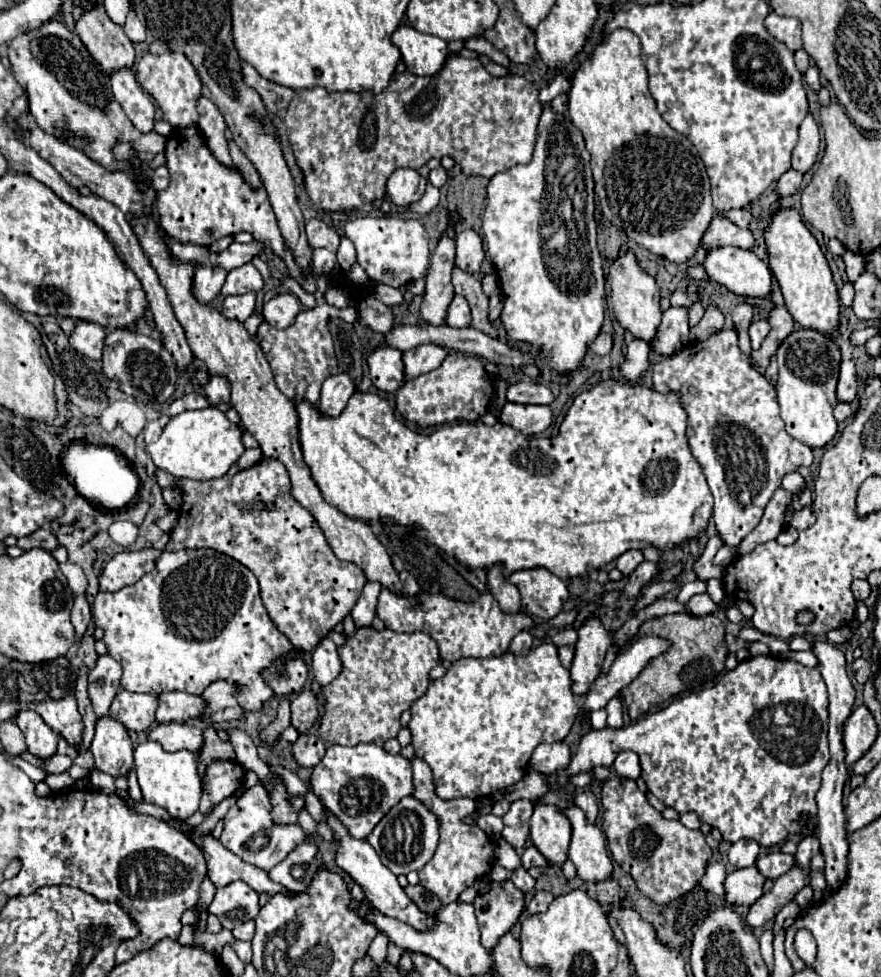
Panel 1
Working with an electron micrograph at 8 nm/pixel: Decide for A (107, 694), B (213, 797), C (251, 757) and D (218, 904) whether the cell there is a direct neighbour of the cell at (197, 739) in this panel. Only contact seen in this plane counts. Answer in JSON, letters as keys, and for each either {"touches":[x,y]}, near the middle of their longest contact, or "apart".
{"A":"apart","B":"apart","C":"apart","D":"apart"}

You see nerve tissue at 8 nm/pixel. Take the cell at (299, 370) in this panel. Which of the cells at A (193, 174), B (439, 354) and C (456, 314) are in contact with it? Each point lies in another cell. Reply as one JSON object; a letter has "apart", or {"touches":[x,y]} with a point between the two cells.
{"A":{"touches":[316,285]},"B":"apart","C":"apart"}

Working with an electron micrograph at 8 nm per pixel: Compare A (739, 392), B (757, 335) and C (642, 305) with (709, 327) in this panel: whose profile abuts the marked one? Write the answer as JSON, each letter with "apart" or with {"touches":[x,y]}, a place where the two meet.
{"A":{"touches":[709,336]},"B":"apart","C":"apart"}

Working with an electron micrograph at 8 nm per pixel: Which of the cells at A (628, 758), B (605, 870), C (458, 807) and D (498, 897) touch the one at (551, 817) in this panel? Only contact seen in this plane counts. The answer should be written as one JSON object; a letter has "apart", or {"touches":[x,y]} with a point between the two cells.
{"A":"apart","B":{"touches":[570,832]},"C":"apart","D":"apart"}

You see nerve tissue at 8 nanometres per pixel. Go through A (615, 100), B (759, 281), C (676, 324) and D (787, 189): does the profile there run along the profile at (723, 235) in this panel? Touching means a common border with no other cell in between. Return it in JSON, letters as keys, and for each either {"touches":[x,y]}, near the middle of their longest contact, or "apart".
{"A":{"touches":[707,227]},"B":{"touches":[729,245]},"C":"apart","D":"apart"}

